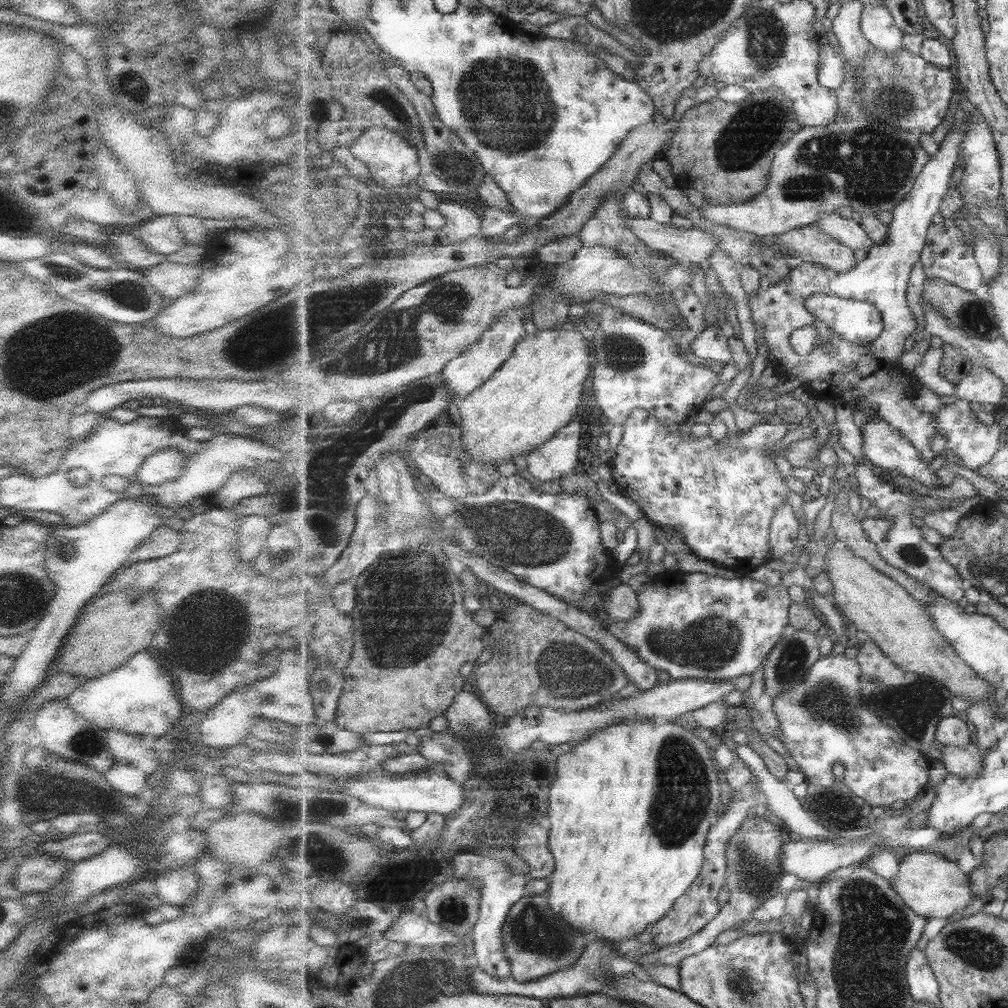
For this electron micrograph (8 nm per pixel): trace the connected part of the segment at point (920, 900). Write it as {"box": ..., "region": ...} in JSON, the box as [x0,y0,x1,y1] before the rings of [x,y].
{"box":[892,851,973,920],"region":[[[919,851],[910,853],[899,862],[899,868],[892,879],[894,890],[903,902],[923,918],[949,920],[960,914],[973,900],[973,884],[959,864],[947,860],[939,853]]]}

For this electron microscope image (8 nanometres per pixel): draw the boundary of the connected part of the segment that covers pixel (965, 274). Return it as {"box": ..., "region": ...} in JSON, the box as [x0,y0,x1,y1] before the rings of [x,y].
{"box":[920,220,984,291],"region":[[[951,220],[931,226],[920,260],[927,278],[946,280],[968,291],[977,290],[984,285],[984,276],[975,258],[974,247],[967,245],[963,230]]]}

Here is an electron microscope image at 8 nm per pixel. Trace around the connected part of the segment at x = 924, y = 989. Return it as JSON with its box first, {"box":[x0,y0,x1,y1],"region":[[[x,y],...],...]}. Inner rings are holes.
{"box":[906,948,942,1007],"region":[[[915,948],[909,957],[906,975],[910,984],[910,993],[916,1002],[937,1004],[937,1007],[942,1007],[938,978],[930,967],[926,953],[921,952],[919,948]]]}

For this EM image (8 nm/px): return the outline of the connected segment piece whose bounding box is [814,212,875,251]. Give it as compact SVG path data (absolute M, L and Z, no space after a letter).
M837 212L823 213L814 226L820 227L820 230L825 234L834 238L843 246L852 248L854 251L857 249L871 250L875 246L856 217L843 218Z

